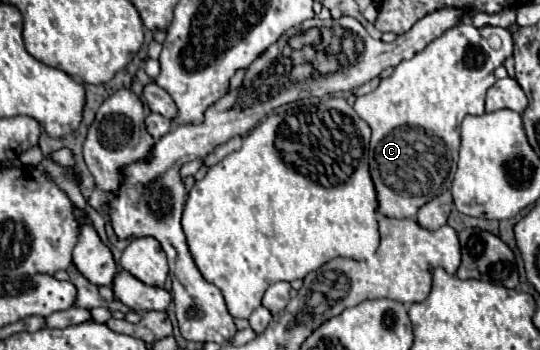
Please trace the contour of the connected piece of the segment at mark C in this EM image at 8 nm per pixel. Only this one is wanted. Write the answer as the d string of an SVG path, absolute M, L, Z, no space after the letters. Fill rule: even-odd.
M462 22L450 28L450 32L444 32L438 40L430 42L410 60L400 62L390 78L380 80L376 90L356 98L356 114L372 128L370 174L378 192L380 214L392 218L414 218L418 208L426 204L426 200L432 200L444 190L450 190L458 162L460 124L468 114L484 114L486 90L496 82L494 70L512 54L512 46L512 34L506 28L474 28L470 22ZM434 136L440 138L444 144L434 144Z

